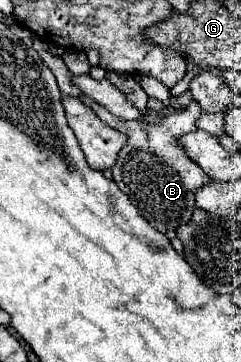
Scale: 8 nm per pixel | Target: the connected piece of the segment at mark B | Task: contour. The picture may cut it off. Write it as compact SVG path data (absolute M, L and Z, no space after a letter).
M83 96L81 98L85 106L89 106L107 126L127 134L129 142L125 144L125 148L119 152L119 158L113 166L113 180L117 182L117 186L129 196L131 204L139 210L139 214L149 220L149 224L159 230L159 232L167 232L167 230L175 230L181 224L189 222L189 216L195 208L195 190L209 184L209 176L189 158L189 154L185 152L185 148L179 144L181 136L195 132L197 126L195 122L201 118L203 110L199 108L197 102L191 102L185 110L175 112L175 114L167 114L163 116L157 124L147 124L143 120L121 120L117 116L113 116L105 106L101 106L99 102L95 102L93 98Z

